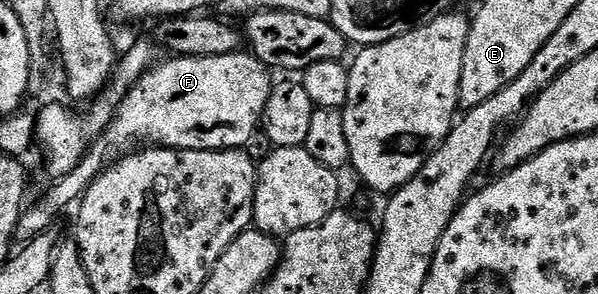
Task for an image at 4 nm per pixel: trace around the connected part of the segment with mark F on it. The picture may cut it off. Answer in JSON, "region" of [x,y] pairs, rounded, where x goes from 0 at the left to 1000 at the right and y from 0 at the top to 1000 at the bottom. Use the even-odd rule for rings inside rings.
{"region":[[[396,173],[391,180],[380,180],[378,187],[365,187],[363,194],[303,194],[299,187],[289,190],[288,207],[281,207],[276,221],[263,218],[259,228],[254,228],[241,252],[241,262],[236,265],[232,279],[221,303],[216,306],[212,327],[209,327],[207,344],[202,347],[201,367],[194,378],[194,391],[189,401],[186,422],[182,422],[174,452],[164,466],[156,490],[149,500],[147,520],[130,554],[130,568],[124,582],[117,582],[109,602],[99,605],[92,619],[89,643],[69,677],[62,697],[48,694],[45,707],[35,721],[33,755],[27,776],[27,806],[35,816],[35,823],[45,827],[55,820],[67,793],[82,789],[89,776],[87,762],[94,752],[94,735],[112,704],[114,694],[122,684],[122,690],[132,687],[139,673],[140,660],[145,656],[147,639],[161,619],[161,605],[181,571],[184,551],[191,554],[201,541],[207,524],[212,524],[216,514],[226,510],[227,493],[232,480],[247,480],[249,497],[254,500],[273,500],[276,507],[408,507],[413,497],[413,480],[420,473],[426,452],[431,452],[431,442],[436,435],[441,381],[445,378],[445,350],[452,337],[455,320],[455,293],[458,286],[457,252],[452,245],[446,221],[441,221],[431,204],[431,197],[423,194],[420,177],[415,173]]]}

